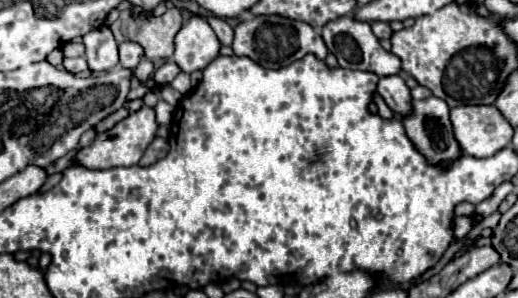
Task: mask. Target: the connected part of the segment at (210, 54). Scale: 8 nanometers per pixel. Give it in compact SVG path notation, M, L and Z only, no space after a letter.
M189 16L175 36L173 62L187 74L203 70L211 60L219 56L219 40L203 16Z

